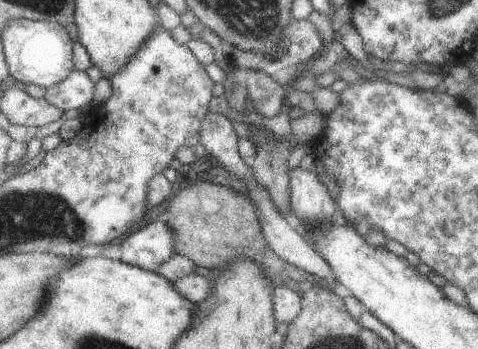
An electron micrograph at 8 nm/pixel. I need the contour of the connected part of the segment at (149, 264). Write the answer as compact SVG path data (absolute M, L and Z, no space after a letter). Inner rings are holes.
M159 220L150 221L140 230L126 235L120 244L106 246L102 252L107 259L152 272L174 254L173 228Z

